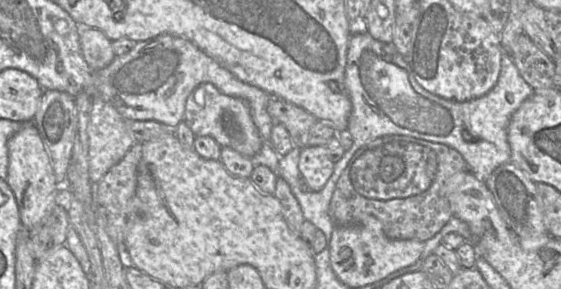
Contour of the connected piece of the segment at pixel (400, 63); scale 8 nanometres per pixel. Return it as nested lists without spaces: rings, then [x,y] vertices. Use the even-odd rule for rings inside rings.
[[[369,33],[352,35],[350,37],[344,83],[352,104],[352,111],[348,120],[348,130],[351,133],[353,143],[340,161],[335,163],[333,174],[323,189],[318,192],[304,192],[301,190],[300,183],[301,179],[304,178],[299,171],[301,149],[298,147],[294,146],[288,154],[280,157],[277,170],[277,175],[288,183],[293,195],[299,202],[304,219],[311,222],[318,230],[325,234],[329,249],[332,232],[335,227],[328,214],[329,205],[340,176],[357,150],[376,138],[391,135],[405,135],[433,143],[445,144],[458,151],[466,161],[469,171],[478,180],[485,183],[497,167],[510,162],[511,150],[507,138],[510,118],[520,105],[535,92],[522,78],[510,55],[503,53],[497,83],[487,94],[465,102],[441,98],[431,94],[416,82],[405,58],[397,51],[392,42],[383,43],[377,41]]]

